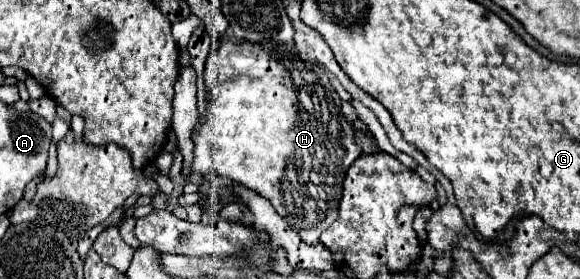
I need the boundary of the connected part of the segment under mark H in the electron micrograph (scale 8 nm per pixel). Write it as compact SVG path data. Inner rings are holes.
M220 39L216 53L212 53L206 61L206 85L210 105L200 133L192 135L192 169L202 175L214 171L266 197L274 205L276 213L290 223L298 223L300 219L300 239L308 245L316 245L320 241L320 233L328 229L338 217L342 179L346 177L350 163L354 163L354 159L358 159L358 155L362 153L360 147L354 143L354 127L344 119L340 111L342 101L332 89L326 73L316 63L304 61L294 45L254 45L248 41L236 43ZM300 89L312 95L312 103L306 107L300 103Z

